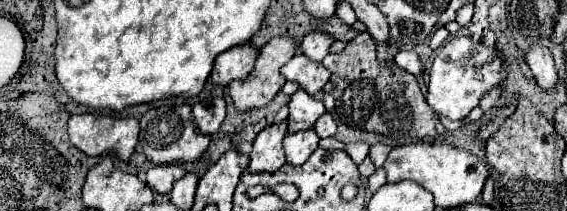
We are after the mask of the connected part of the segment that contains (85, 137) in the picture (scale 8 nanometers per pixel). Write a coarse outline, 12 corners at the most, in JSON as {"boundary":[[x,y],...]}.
{"boundary":[[69,117],[69,141],[85,155],[129,161],[137,119]]}

